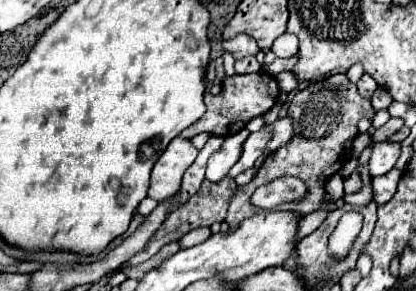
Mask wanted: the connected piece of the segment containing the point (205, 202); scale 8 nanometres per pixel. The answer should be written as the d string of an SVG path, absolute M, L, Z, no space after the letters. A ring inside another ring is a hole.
M225 175L225 177L223 177L221 181L217 181L217 183L209 183L209 181L205 179L203 185L201 185L201 189L199 189L199 193L193 195L193 197L187 201L187 205L177 207L175 211L171 211L171 213L167 215L167 219L163 221L163 225L157 229L157 233L151 237L151 241L145 245L145 249L139 251L137 255L133 255L133 259L127 261L123 267L127 267L127 265L139 265L139 263L151 259L163 245L173 243L173 241L179 241L185 233L189 233L189 231L195 229L195 227L211 227L213 223L223 223L223 219L225 219L225 215L227 215L229 201L231 201L231 197L235 195L235 189L237 189L235 179L231 179L229 175Z

